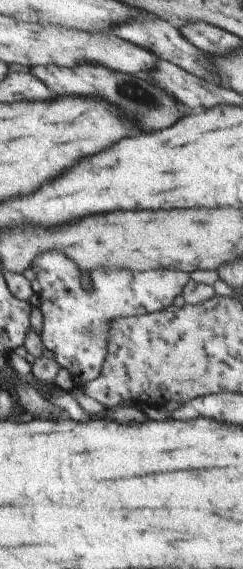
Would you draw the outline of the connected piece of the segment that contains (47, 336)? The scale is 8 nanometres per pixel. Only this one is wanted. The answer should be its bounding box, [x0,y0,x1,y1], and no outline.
[29,250,187,386]

